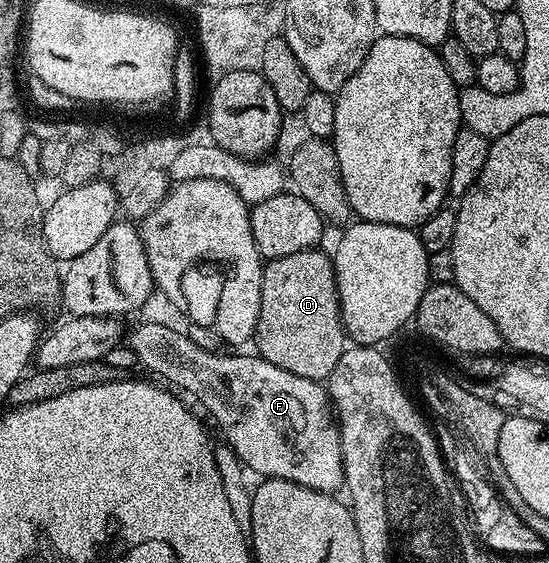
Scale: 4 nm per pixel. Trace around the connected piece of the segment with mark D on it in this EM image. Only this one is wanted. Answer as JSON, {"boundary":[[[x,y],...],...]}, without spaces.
{"boundary":[[[308,248],[283,258],[268,261],[261,269],[259,290],[259,320],[255,333],[256,355],[263,357],[279,370],[291,370],[299,378],[311,378],[318,382],[328,381],[335,362],[339,362],[347,347],[345,328],[341,325],[341,311],[337,301],[337,283],[333,261],[317,248]]]}

